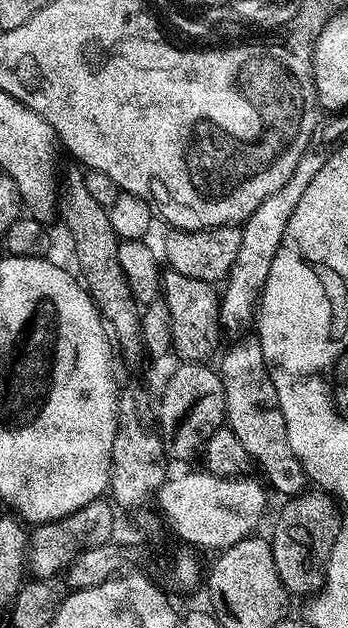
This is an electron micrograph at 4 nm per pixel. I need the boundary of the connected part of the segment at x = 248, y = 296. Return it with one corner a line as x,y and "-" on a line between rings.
311,139
296,169
292,169
292,177
288,177
285,185
276,193
272,193
272,197
264,197
264,201
260,201
260,205
256,205
254,212
241,224
240,253
236,253
236,261
220,295
220,311
223,316
246,315
255,310
268,281
268,269
272,269
272,257
276,257
276,249
280,249
280,241
284,241
284,229
288,229
288,220
292,218
292,213
296,213
300,197
304,197
304,192
307,191
308,185
312,185
316,173
324,169
326,158
320,157
318,153
322,153
322,147
316,140

